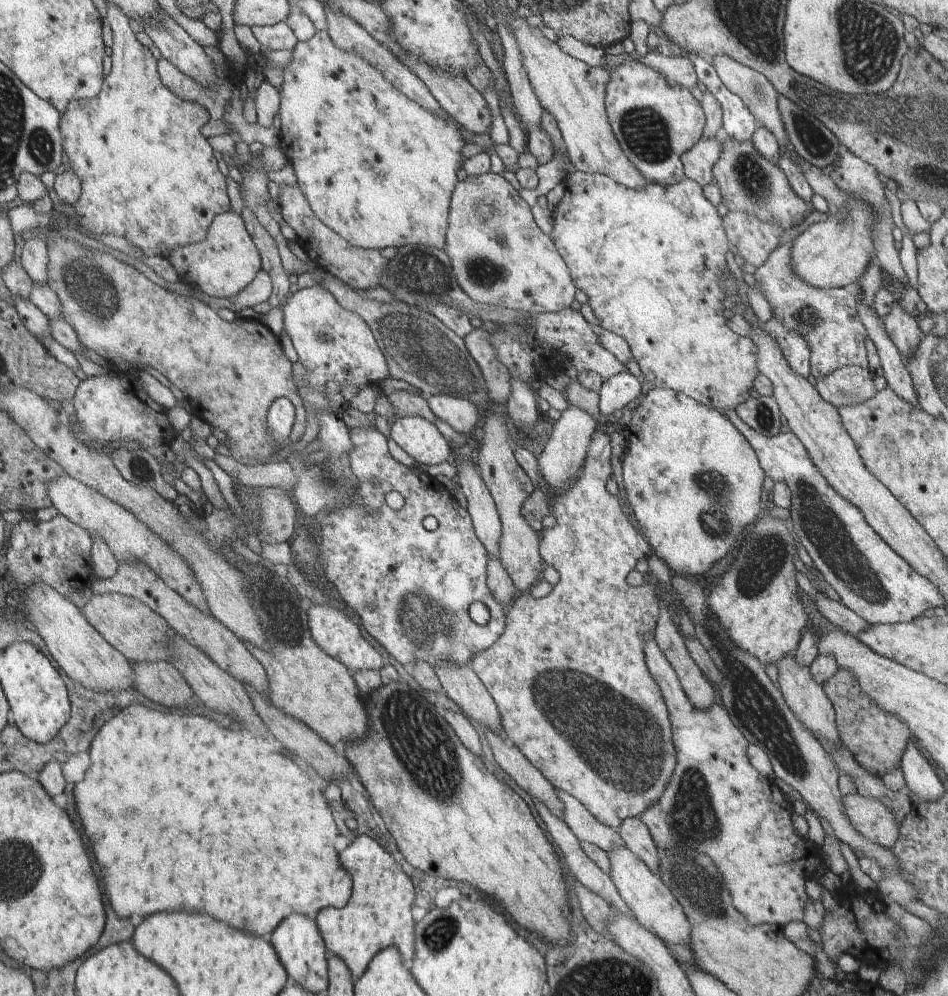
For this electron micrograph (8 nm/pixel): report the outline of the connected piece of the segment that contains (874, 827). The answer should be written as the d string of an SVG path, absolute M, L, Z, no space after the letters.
M857 793L843 796L842 803L850 823L862 837L879 846L894 849L901 828L882 800Z

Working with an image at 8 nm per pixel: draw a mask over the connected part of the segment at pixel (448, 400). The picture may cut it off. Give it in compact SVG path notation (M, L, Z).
M432 394L427 398L427 406L457 433L468 436L472 429L481 424L482 415L468 399Z

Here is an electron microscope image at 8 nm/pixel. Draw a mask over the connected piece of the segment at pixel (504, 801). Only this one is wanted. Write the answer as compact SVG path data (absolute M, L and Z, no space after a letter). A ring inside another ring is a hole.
M385 680L378 690L368 694L366 712L369 713L368 732L362 740L345 744L346 757L405 860L426 874L472 884L476 890L498 900L498 904L502 904L526 930L540 934L550 942L566 944L570 926L562 906L568 901L567 884L564 884L556 852L536 818L530 814L528 804L508 784L496 778L486 768L484 760L474 756L460 742L446 724L438 705L428 702L404 681ZM412 774L430 794L414 782ZM428 856L438 864L428 864Z

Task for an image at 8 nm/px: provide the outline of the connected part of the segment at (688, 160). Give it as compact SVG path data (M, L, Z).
M722 137L703 139L684 155L686 177L698 185L713 183L713 168L721 158Z

